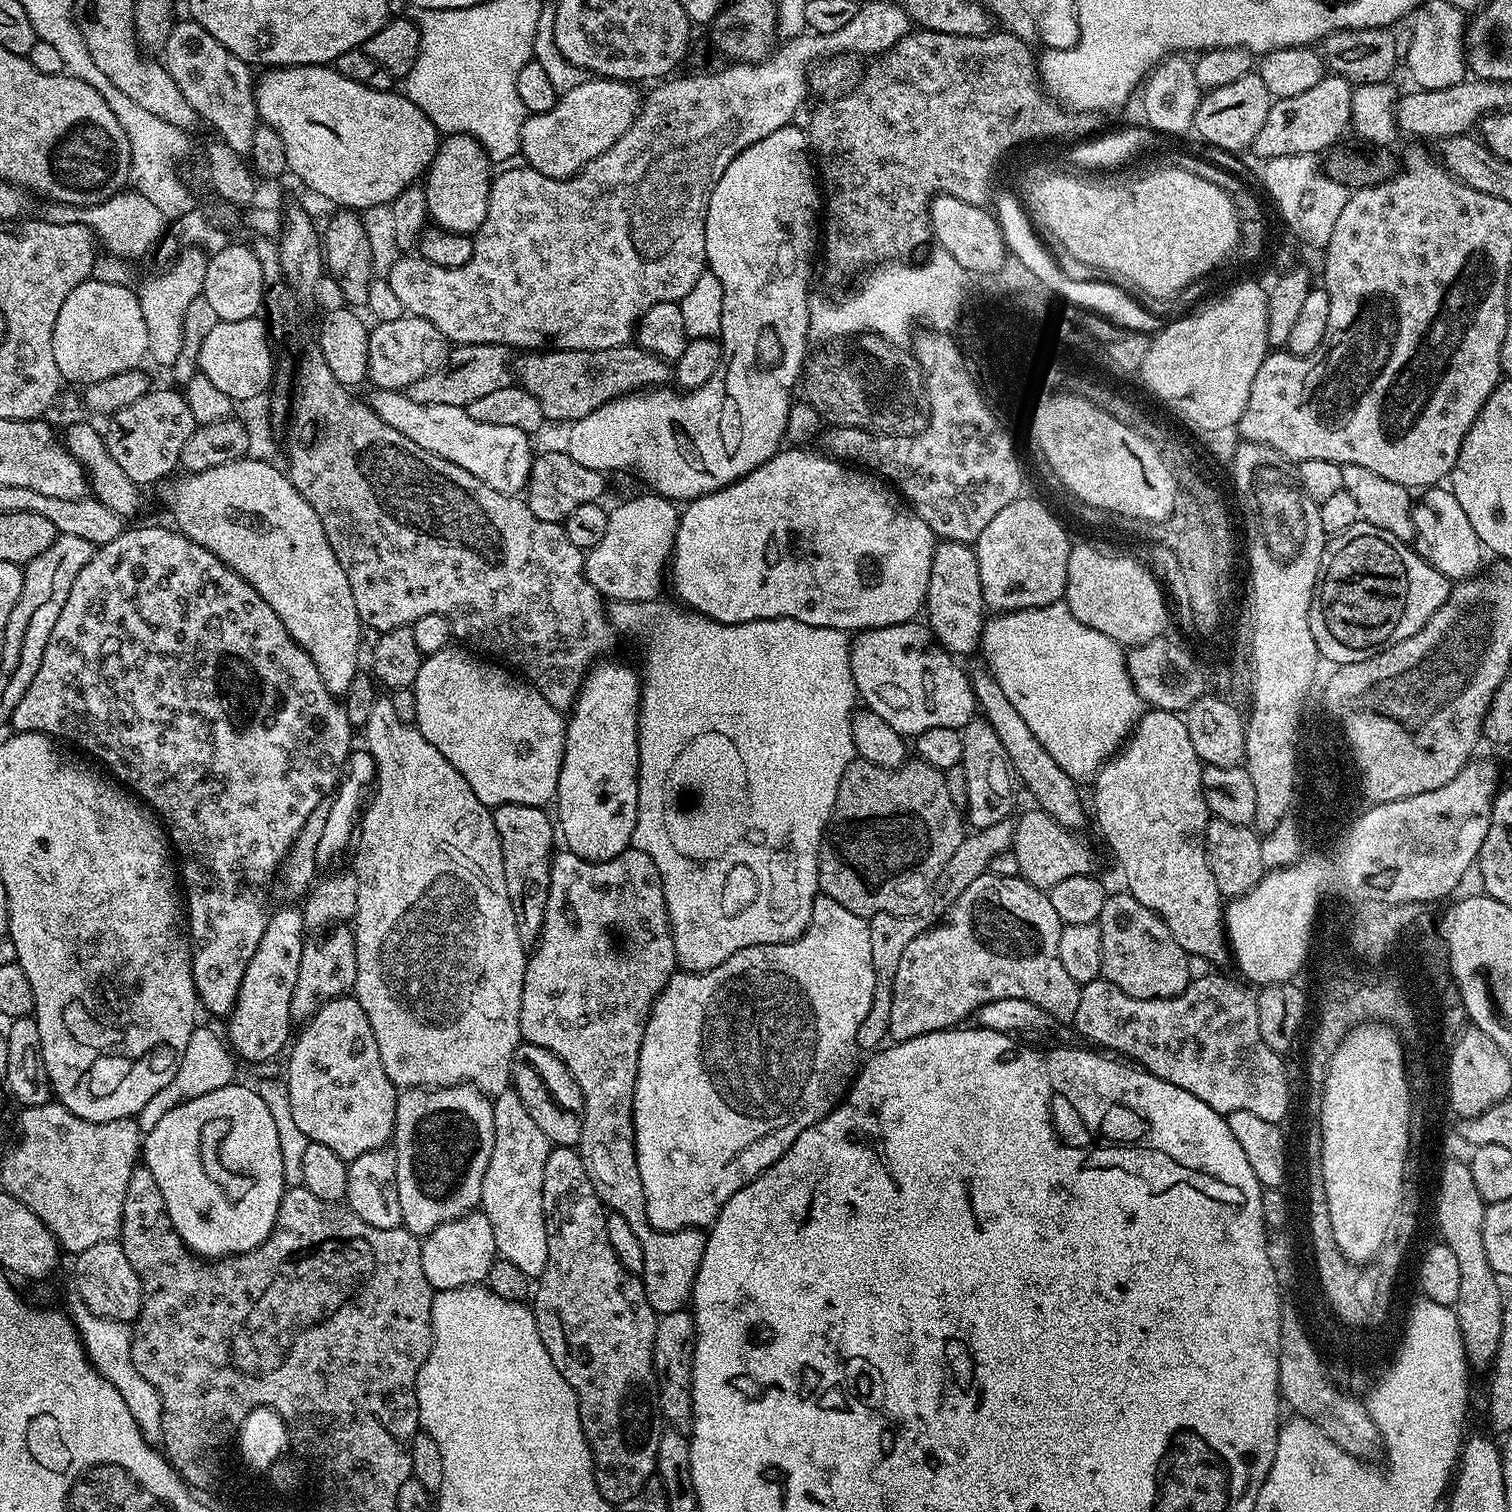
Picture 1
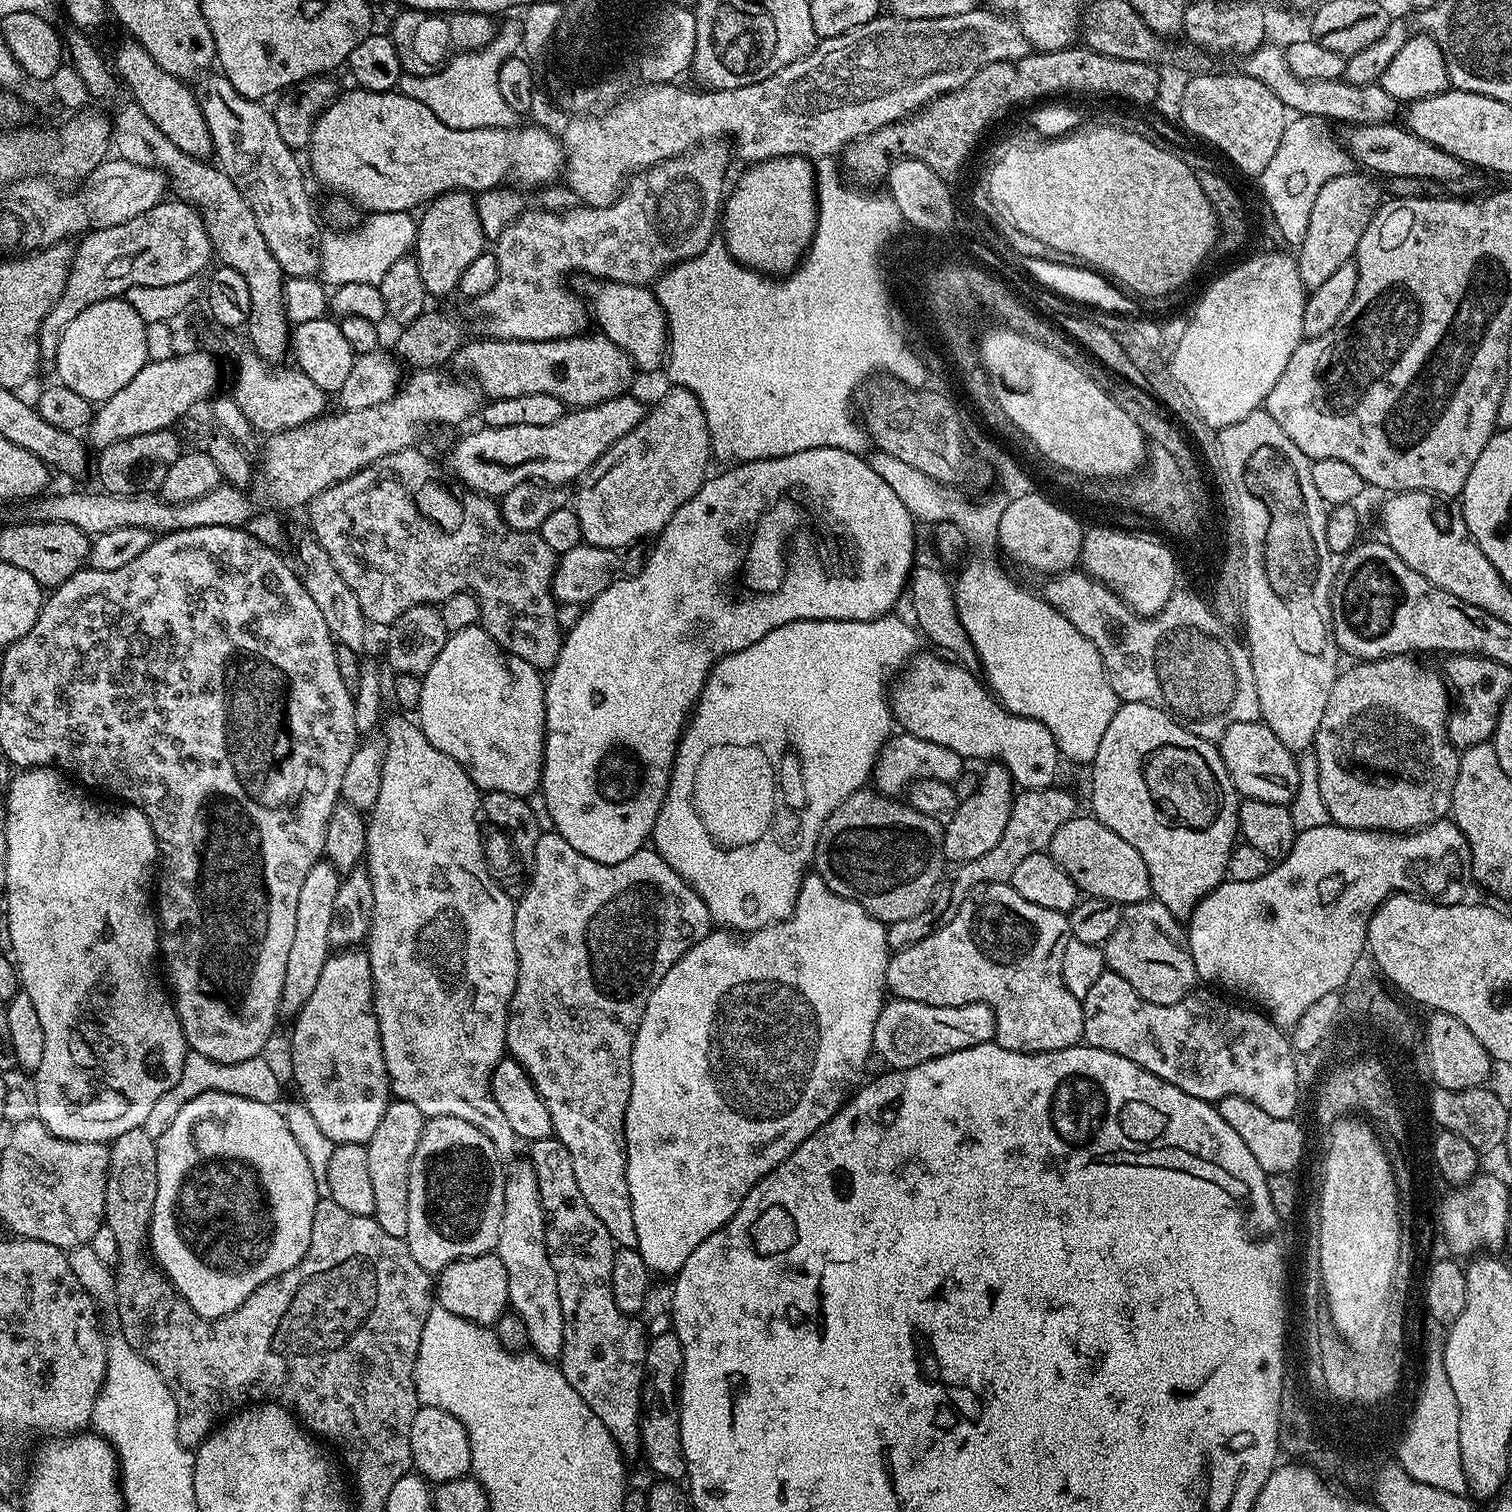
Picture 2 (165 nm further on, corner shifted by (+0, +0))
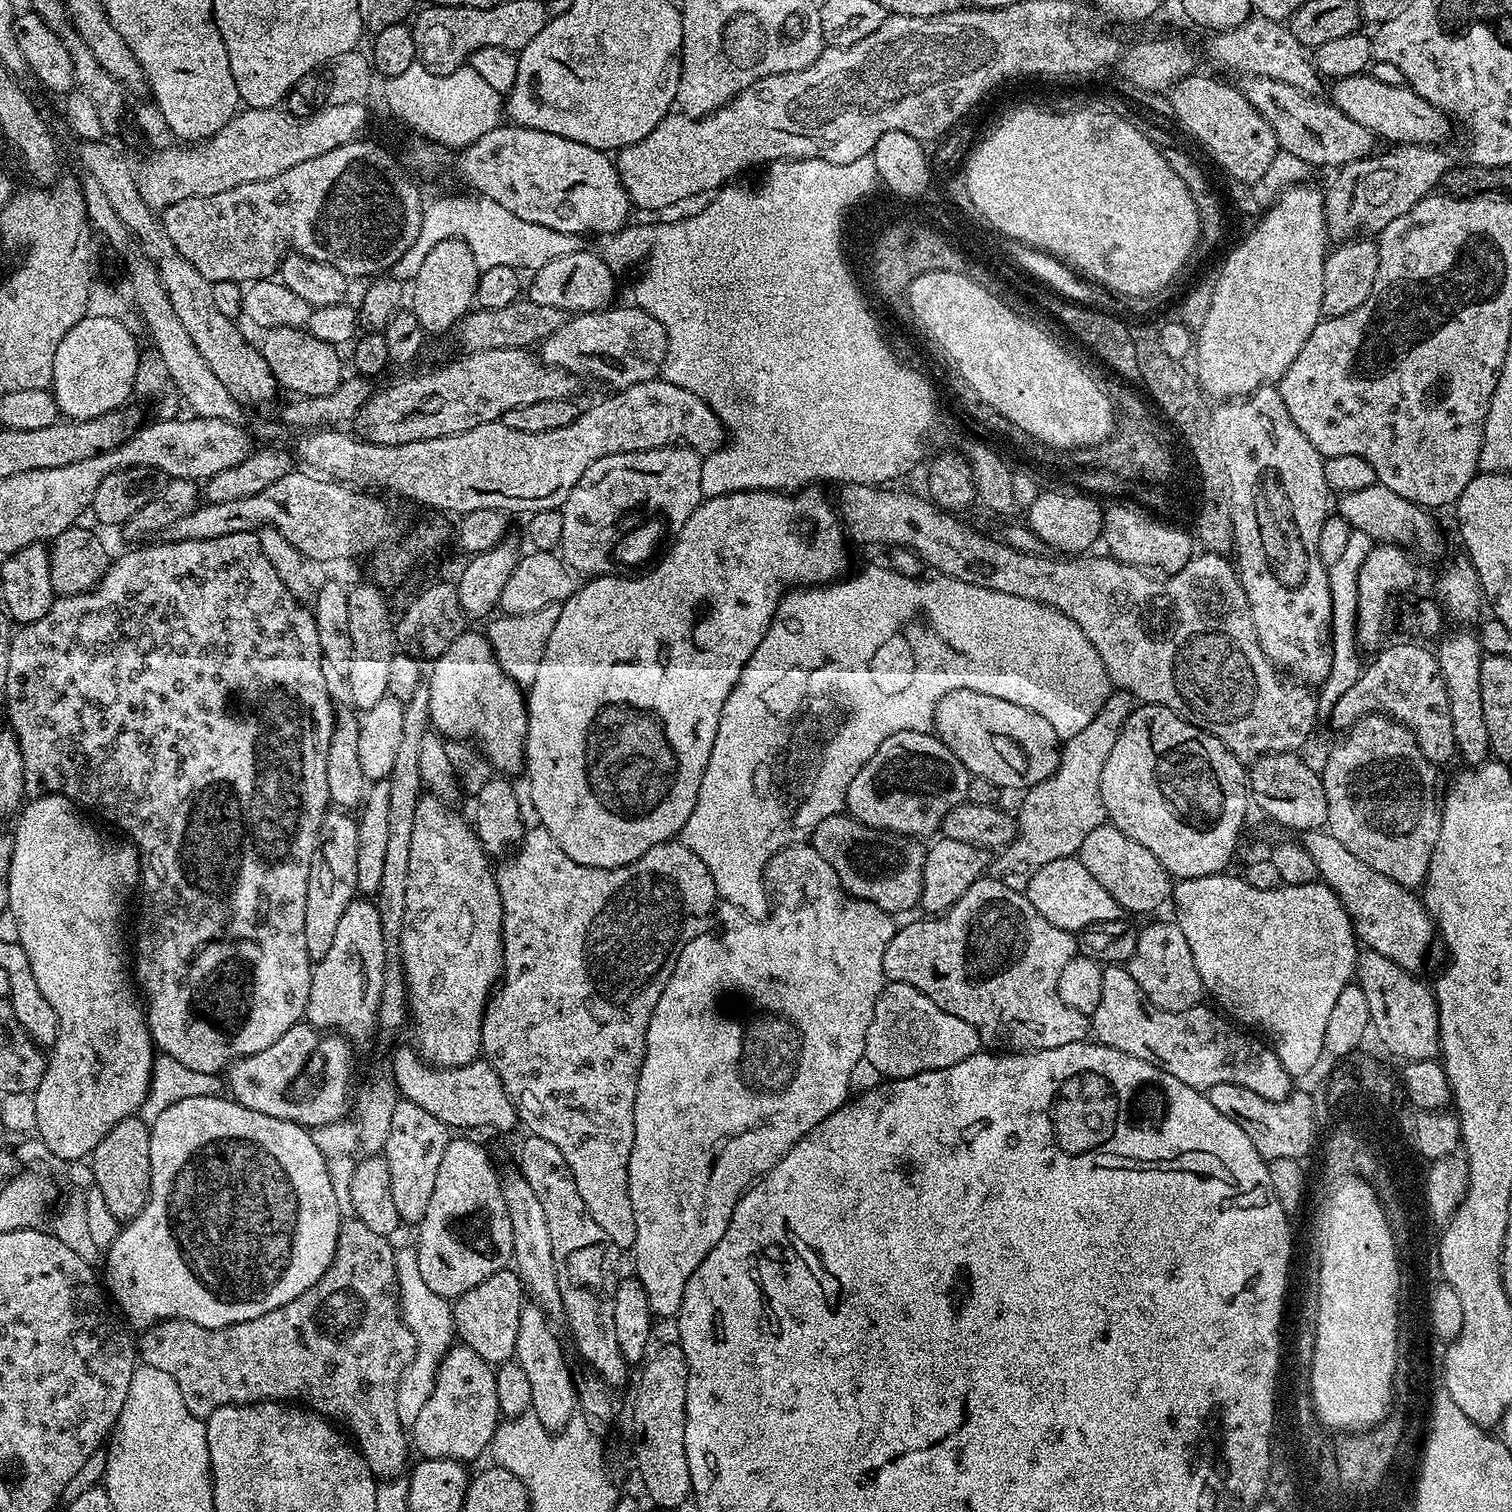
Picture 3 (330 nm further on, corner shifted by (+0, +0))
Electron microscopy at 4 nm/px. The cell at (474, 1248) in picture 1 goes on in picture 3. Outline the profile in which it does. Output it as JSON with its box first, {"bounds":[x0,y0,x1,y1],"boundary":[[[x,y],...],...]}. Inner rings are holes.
{"bounds":[452,1267,526,1366],"boundary":[[[506,1267],[466,1294],[455,1297],[452,1321],[459,1343],[474,1350],[488,1364],[499,1366],[515,1357],[520,1315],[526,1303],[526,1289],[519,1272]]]}

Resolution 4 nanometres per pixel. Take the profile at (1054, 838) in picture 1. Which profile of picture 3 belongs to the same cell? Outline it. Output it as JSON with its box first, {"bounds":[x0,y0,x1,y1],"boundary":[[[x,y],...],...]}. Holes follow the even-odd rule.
{"bounds":[1078,823,1174,913],"boundary":[[[1102,823],[1098,830],[1090,830],[1090,834],[1086,834],[1078,858],[1082,866],[1094,874],[1098,886],[1106,886],[1106,894],[1110,894],[1110,898],[1114,898],[1125,913],[1152,912],[1169,903],[1174,887],[1173,877],[1168,875],[1162,862],[1146,850],[1146,846],[1138,846],[1134,838],[1126,838],[1126,834],[1113,828],[1111,823]]]}

